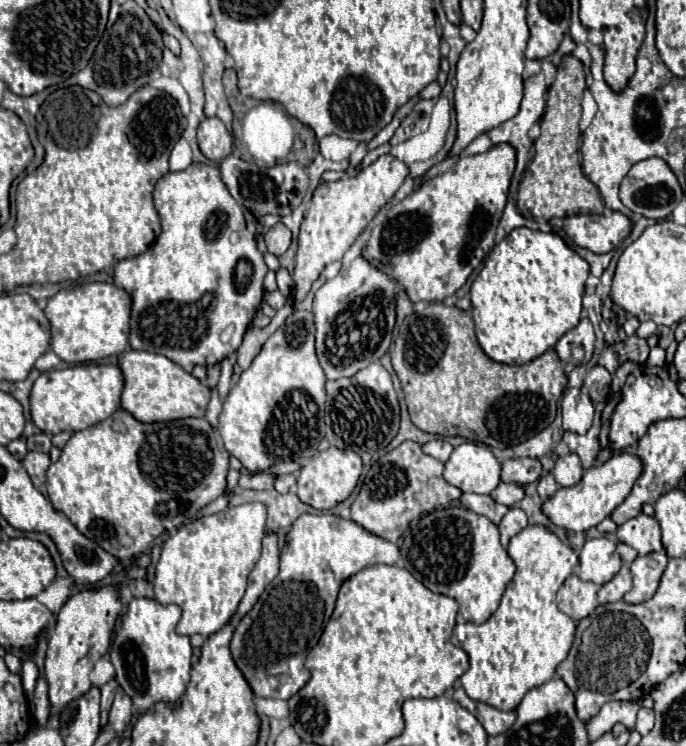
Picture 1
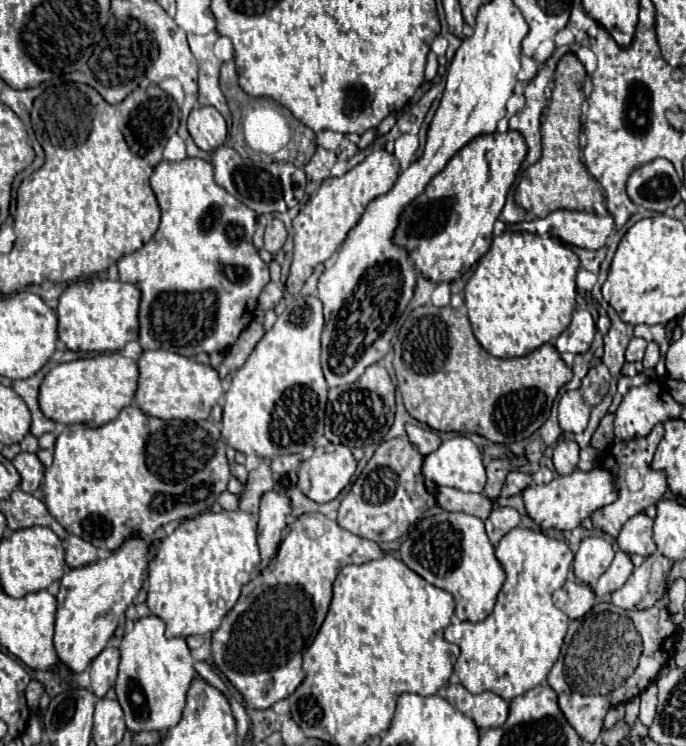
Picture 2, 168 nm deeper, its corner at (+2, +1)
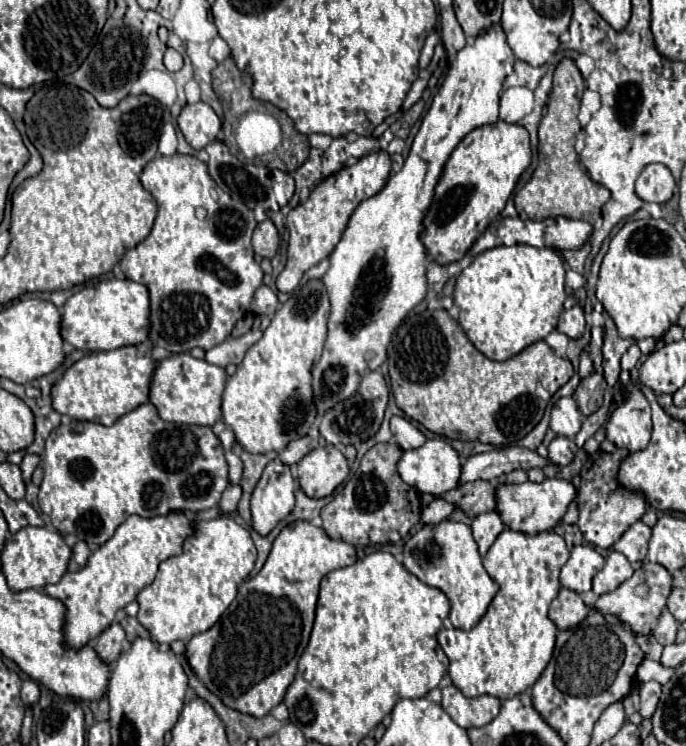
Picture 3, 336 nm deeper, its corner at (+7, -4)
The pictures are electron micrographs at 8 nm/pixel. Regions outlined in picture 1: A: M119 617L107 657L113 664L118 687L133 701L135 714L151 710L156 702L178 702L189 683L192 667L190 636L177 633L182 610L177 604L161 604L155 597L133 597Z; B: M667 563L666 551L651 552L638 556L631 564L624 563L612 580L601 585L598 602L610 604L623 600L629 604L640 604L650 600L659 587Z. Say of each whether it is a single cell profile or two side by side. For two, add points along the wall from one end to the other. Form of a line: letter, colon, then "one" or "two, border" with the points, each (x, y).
A: one
B: two, border (628, 564), (631, 575), (631, 587), (622, 599)

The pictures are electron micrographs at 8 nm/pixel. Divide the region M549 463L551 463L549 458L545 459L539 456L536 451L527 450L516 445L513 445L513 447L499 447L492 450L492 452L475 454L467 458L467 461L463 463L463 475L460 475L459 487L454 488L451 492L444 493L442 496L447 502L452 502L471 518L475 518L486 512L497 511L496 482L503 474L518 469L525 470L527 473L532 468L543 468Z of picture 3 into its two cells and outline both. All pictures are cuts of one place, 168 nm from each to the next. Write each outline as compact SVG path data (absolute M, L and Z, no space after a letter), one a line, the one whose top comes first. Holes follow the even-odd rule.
M516 445L513 447L499 447L492 452L475 454L463 463L463 475L460 475L460 484L488 480L498 482L503 474L514 470L532 470L543 468L551 463L550 459L539 456L536 451L527 450Z
M488 480L465 482L442 496L459 509L475 518L486 512L497 511L497 484Z

